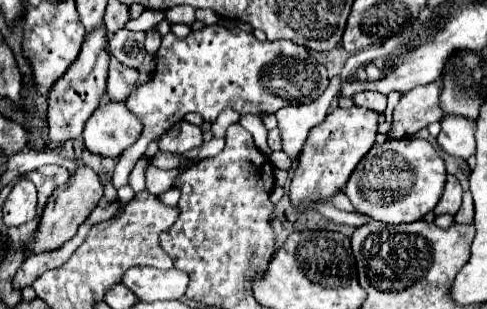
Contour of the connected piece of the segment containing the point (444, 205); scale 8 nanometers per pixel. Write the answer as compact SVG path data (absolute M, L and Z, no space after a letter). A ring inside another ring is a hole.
M449 175L447 177L447 185L445 185L445 191L441 195L441 201L437 203L437 207L433 209L435 215L443 215L443 213L449 213L449 215L455 215L461 207L463 197L463 189L459 179L455 175Z

